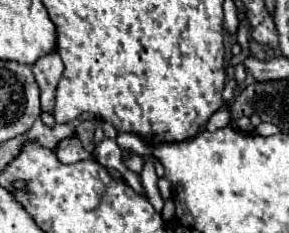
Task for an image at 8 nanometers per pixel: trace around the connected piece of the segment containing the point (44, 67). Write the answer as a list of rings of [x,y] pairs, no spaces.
[[[57,50],[41,56],[33,64],[35,80],[41,88],[41,108],[53,112],[55,104],[55,92],[58,82],[63,74],[63,60]]]

